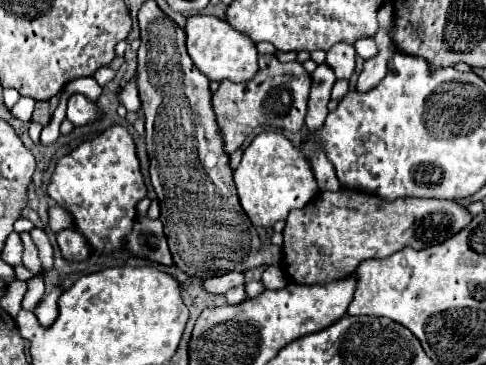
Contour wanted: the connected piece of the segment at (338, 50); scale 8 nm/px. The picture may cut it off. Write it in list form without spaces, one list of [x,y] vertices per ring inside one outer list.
[[[337,43],[327,51],[325,63],[335,71],[337,79],[349,79],[355,73],[355,47],[349,43]]]

